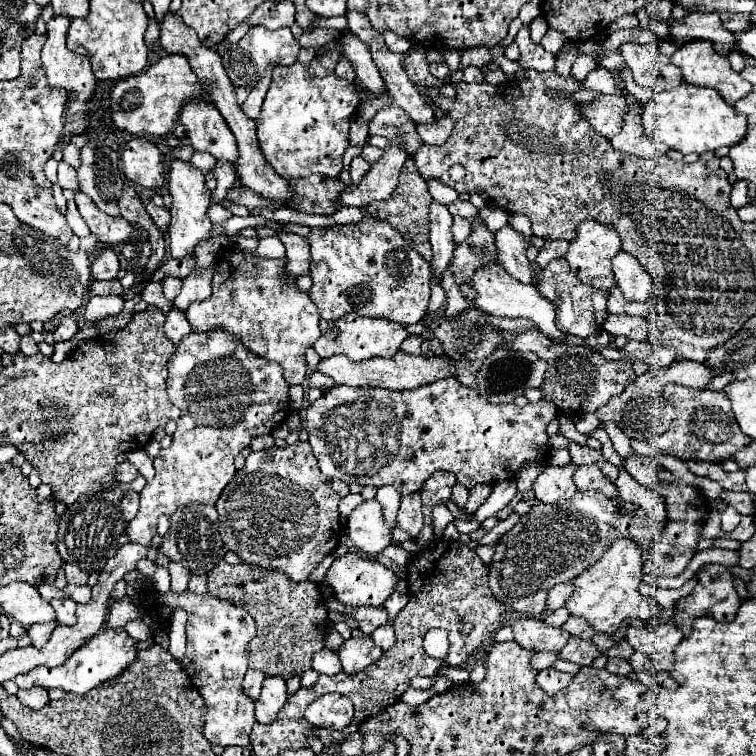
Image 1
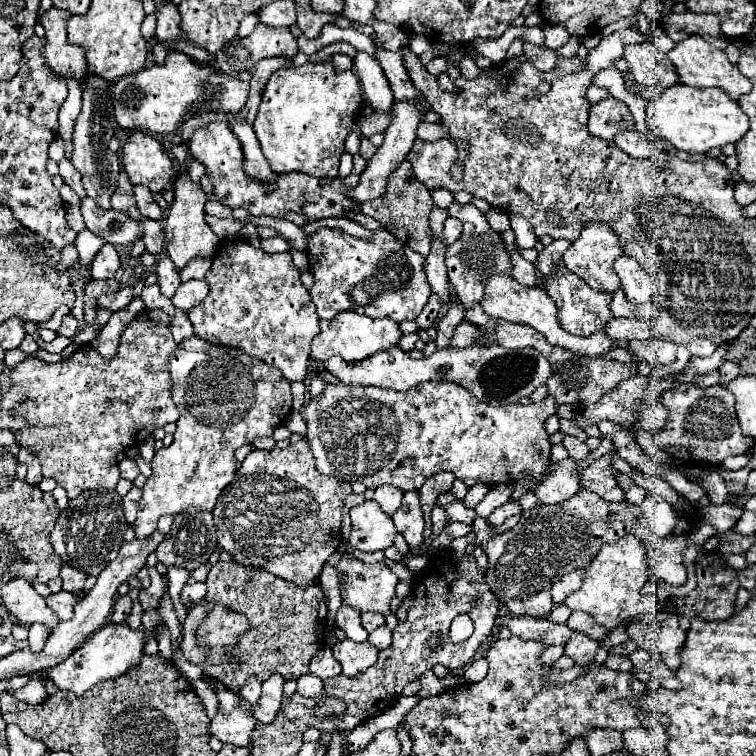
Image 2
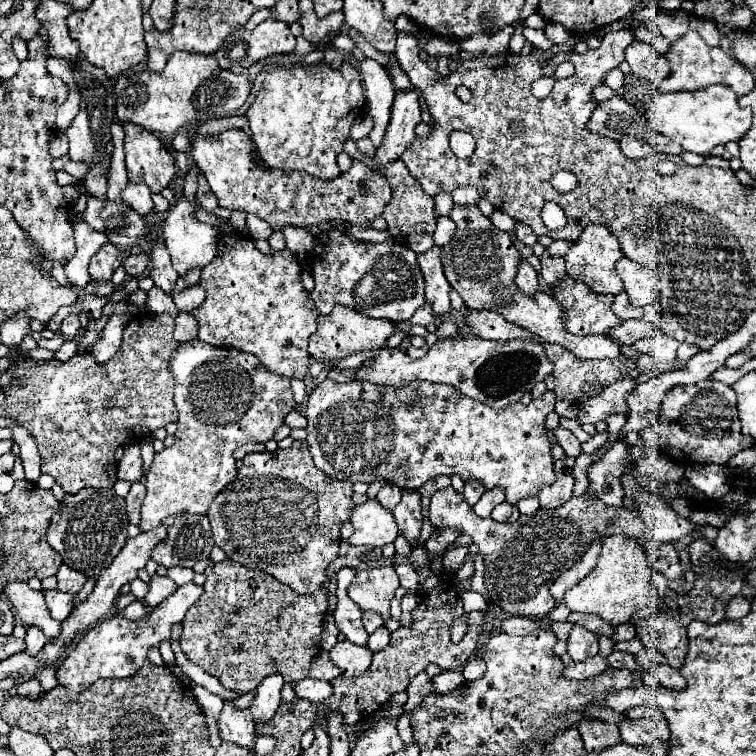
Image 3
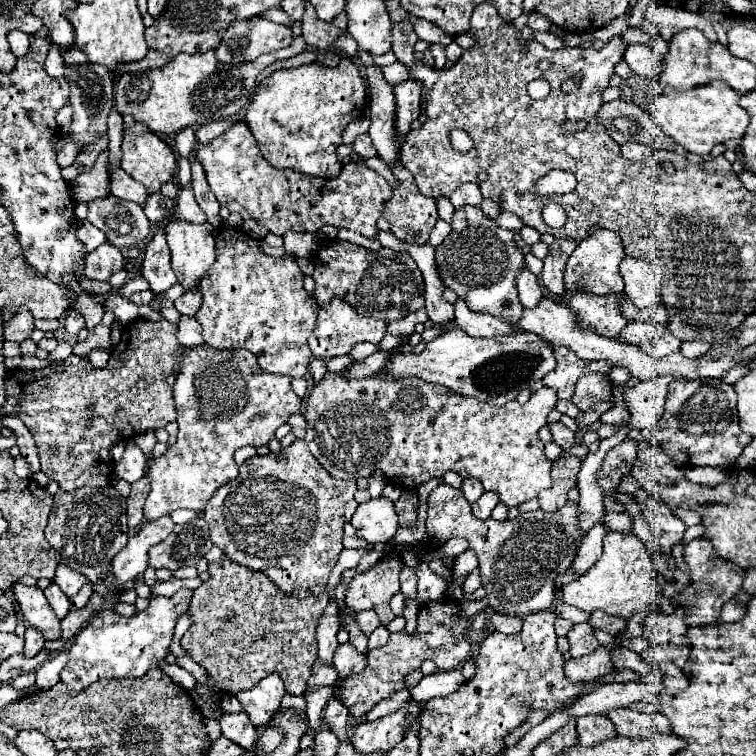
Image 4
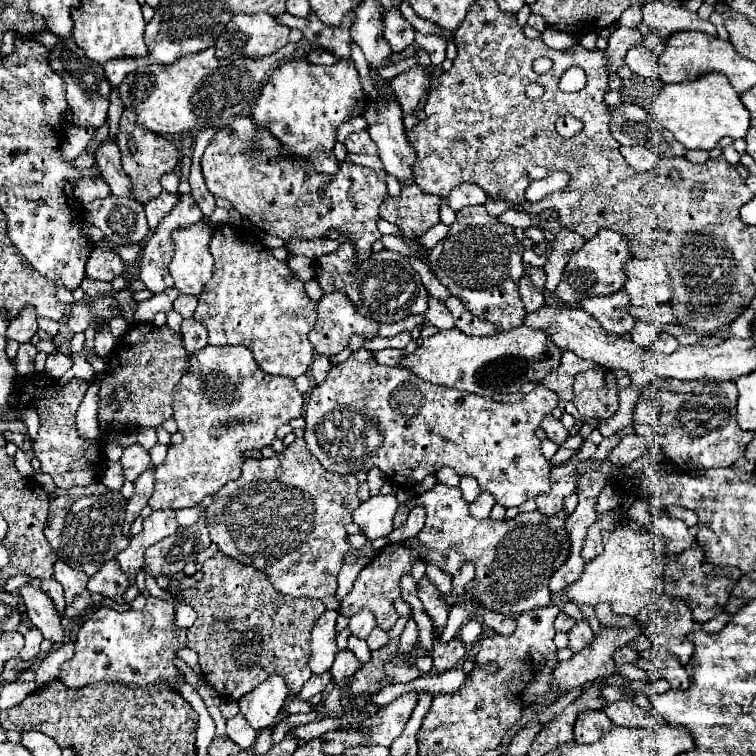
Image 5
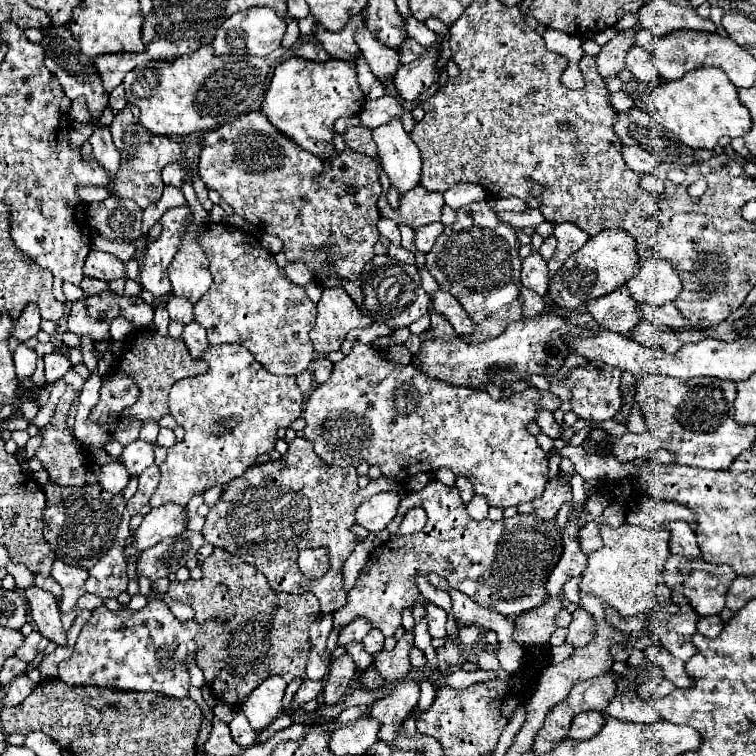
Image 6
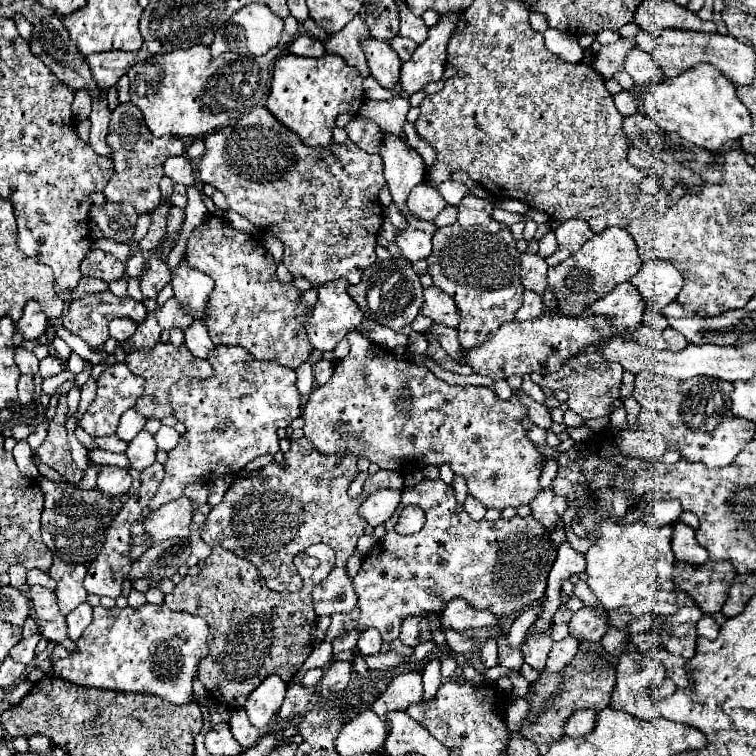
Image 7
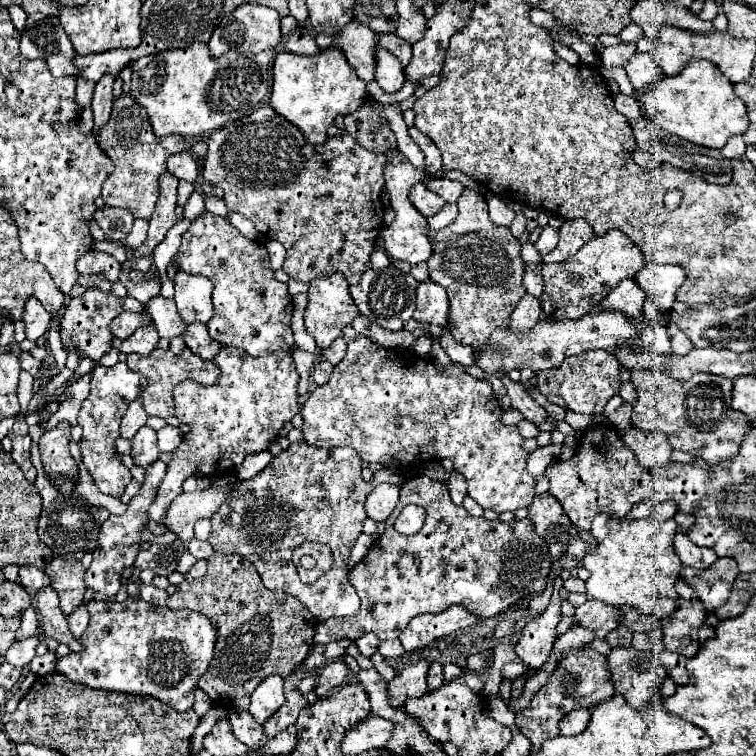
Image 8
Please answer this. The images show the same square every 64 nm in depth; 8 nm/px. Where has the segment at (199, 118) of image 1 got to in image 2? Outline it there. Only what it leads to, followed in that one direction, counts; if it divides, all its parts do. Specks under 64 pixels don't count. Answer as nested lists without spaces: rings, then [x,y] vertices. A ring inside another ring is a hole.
[[[210,122],[210,124],[196,128],[192,132],[188,148],[194,158],[206,164],[208,168],[206,174],[214,182],[214,194],[220,198],[222,204],[230,208],[244,208],[254,216],[274,216],[274,218],[282,218],[286,212],[298,212],[298,214],[308,216],[310,220],[340,216],[344,210],[358,210],[358,204],[350,202],[346,198],[346,192],[354,188],[360,180],[360,174],[366,166],[362,158],[358,158],[360,166],[356,164],[356,158],[354,158],[354,168],[348,178],[327,179],[306,176],[306,174],[280,174],[274,186],[264,188],[264,186],[258,186],[258,182],[250,182],[246,174],[242,174],[242,146],[226,124]]]

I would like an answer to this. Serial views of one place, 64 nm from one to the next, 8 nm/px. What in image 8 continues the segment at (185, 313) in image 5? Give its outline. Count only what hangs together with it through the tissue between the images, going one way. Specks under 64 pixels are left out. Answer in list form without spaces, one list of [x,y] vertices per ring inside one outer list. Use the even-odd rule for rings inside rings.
[[[162,296],[152,298],[152,300],[144,306],[144,310],[152,316],[160,338],[172,340],[174,336],[180,336],[180,334],[186,330],[186,326],[188,326],[188,324],[180,318],[180,314],[178,314],[178,310],[176,310],[176,304],[174,304],[172,300],[162,298]]]

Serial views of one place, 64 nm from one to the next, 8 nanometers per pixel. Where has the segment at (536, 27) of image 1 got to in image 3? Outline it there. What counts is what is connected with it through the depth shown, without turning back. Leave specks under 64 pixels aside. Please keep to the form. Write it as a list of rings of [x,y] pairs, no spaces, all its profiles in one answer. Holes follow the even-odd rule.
[[[524,26],[524,28],[522,28],[522,34],[524,34],[524,38],[526,38],[534,48],[544,48],[544,50],[552,48],[552,42],[546,38],[544,30],[536,30],[536,28]]]

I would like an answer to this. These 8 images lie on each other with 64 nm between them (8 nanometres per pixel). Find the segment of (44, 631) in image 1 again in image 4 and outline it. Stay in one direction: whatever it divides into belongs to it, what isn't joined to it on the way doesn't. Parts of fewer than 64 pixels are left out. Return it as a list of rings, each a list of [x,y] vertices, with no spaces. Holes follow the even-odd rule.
[[[28,628],[26,630],[26,634],[24,634],[24,640],[26,640],[26,646],[24,646],[24,654],[28,656],[28,658],[32,658],[32,656],[36,656],[42,648],[44,648],[44,636],[42,636],[42,632],[38,630],[38,628]]]

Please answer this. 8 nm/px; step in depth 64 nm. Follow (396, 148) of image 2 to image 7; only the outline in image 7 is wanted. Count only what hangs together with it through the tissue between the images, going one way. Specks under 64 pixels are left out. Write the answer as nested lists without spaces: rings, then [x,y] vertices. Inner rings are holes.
[[[454,14],[454,18],[440,18],[438,26],[430,28],[428,40],[416,48],[408,62],[402,64],[400,88],[406,96],[420,92],[430,82],[442,80],[446,66],[446,46],[458,18],[460,14]]]

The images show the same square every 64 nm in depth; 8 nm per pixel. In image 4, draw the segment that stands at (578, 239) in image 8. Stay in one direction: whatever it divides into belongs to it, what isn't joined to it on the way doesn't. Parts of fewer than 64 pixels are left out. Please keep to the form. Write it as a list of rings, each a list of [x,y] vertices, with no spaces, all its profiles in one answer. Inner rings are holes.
[[[558,238],[558,240],[554,240],[554,244],[548,246],[548,254],[544,258],[544,268],[542,268],[540,280],[552,294],[562,296],[562,292],[564,292],[564,266],[576,246],[578,246],[578,242],[572,238]]]

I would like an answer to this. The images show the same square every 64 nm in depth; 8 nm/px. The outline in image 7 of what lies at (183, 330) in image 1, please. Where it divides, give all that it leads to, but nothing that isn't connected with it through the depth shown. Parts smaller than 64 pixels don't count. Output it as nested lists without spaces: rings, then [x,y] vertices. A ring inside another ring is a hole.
[[[194,320],[186,330],[186,348],[196,356],[196,358],[206,358],[208,352],[214,348],[210,336],[208,336],[208,330],[206,326],[202,324],[202,320]]]

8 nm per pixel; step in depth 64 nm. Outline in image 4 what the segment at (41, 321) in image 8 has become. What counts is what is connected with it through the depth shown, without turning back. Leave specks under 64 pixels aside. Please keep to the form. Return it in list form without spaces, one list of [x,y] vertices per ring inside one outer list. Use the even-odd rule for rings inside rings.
[[[26,308],[18,310],[18,314],[14,314],[12,320],[4,322],[4,340],[22,342],[30,338],[32,332],[34,332],[34,318]]]

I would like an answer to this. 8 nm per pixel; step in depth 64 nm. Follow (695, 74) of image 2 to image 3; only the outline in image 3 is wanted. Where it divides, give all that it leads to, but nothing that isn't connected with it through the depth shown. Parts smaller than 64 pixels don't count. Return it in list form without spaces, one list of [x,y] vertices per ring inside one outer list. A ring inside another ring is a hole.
[[[690,30],[690,34],[686,34],[680,40],[676,40],[672,44],[672,48],[666,52],[666,58],[670,62],[672,74],[660,86],[664,92],[698,90],[698,88],[706,88],[710,84],[726,84],[736,92],[736,96],[744,96],[744,94],[752,92],[752,88],[754,88],[754,76],[738,60],[730,58],[722,48],[708,46],[700,38],[700,34],[694,32],[694,30]]]

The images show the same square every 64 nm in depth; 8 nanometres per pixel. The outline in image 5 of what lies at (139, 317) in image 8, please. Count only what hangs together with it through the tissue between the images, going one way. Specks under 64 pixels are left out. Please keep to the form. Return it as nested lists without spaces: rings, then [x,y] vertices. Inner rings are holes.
[[[116,316],[116,318],[112,318],[112,320],[110,320],[110,328],[112,328],[114,338],[122,338],[122,334],[126,334],[126,332],[128,332],[130,324],[128,324],[124,318]]]

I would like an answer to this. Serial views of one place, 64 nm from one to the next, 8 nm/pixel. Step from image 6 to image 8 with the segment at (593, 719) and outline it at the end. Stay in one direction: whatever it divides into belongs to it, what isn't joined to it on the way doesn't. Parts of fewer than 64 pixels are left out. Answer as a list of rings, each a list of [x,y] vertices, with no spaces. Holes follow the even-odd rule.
[[[588,708],[572,710],[566,718],[562,718],[560,734],[562,734],[562,736],[576,736],[576,734],[582,734],[582,730],[588,728],[588,722],[590,722],[590,710],[588,710]]]

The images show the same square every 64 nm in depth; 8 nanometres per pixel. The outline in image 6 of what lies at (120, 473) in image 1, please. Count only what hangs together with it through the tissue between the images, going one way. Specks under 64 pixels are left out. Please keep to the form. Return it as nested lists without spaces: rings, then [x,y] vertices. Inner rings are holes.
[[[136,440],[124,448],[122,460],[130,476],[140,476],[148,466],[154,464],[154,446],[144,440]]]

